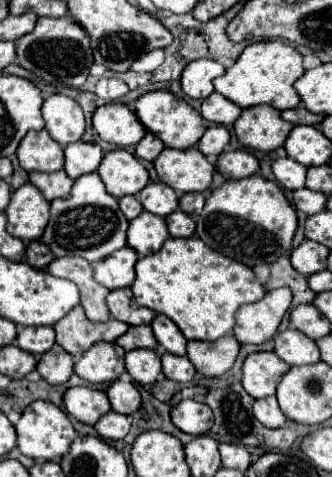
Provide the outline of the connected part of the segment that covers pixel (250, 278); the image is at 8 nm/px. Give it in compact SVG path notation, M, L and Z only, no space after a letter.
M167 238L159 252L139 258L135 264L135 282L131 286L135 302L151 308L157 314L171 318L187 340L219 340L231 334L235 326L235 312L243 304L259 302L265 290L253 270L211 250L201 238Z

